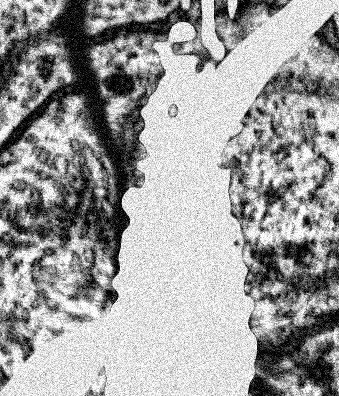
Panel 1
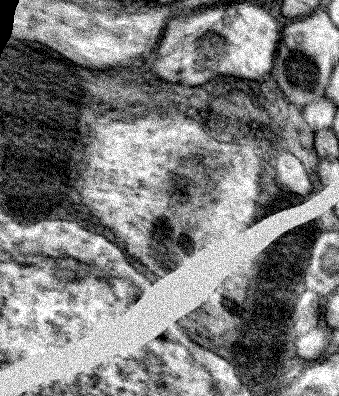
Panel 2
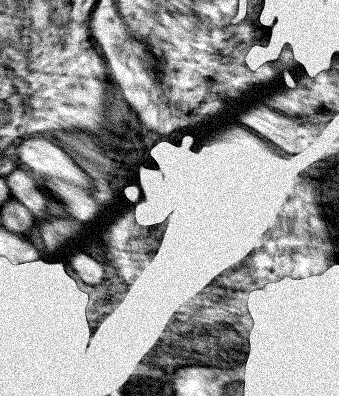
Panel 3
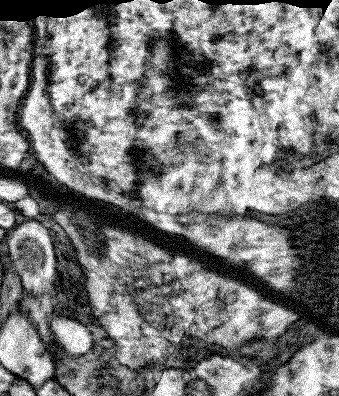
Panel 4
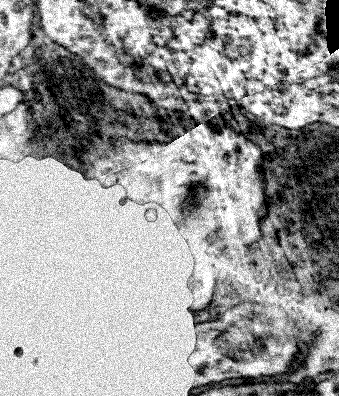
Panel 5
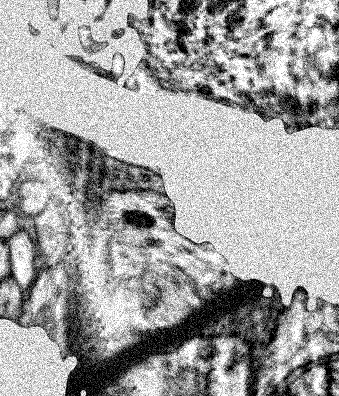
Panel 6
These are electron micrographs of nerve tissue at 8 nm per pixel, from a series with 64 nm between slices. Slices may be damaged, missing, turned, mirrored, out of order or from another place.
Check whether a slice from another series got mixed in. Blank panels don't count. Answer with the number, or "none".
1

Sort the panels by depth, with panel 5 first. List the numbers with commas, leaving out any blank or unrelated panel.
5, 6, 2, 3, 4

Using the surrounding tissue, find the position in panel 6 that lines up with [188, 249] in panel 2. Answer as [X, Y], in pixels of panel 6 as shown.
[133, 215]

